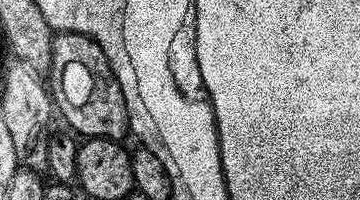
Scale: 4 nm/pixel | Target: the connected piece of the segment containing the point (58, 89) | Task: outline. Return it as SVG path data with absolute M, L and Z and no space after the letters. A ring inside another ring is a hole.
M75 31L54 35L48 68L48 90L57 114L59 111L66 118L65 126L71 132L82 137L101 137L115 141L123 138L121 135L130 123L130 111L126 108L129 107L128 101L110 64L108 57L104 57L104 47L94 39Z

